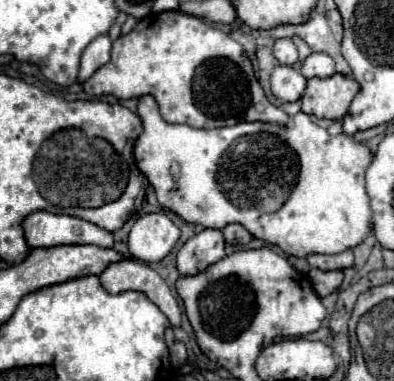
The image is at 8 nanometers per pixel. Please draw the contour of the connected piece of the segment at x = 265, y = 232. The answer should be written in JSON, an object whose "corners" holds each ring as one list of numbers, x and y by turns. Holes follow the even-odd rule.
{"corners":[[143,95,139,99,137,115,143,121,143,133,135,141,135,151,133,151,137,169,141,173,145,173,145,177,153,185,153,189,157,193,157,201,163,207,177,213,187,223,213,227,213,229,223,229,229,223,239,223,255,239,263,239,271,245,277,245,281,251,285,251,287,255,293,255,293,257,307,257,311,253,329,253,329,255,341,253,345,249,357,247,369,233,373,233,373,229,371,229,371,205,369,205,369,195,365,191,365,171,373,161,373,153,369,151,367,145,355,141,353,137,349,137,345,133,333,137,333,135,327,133,327,129,313,123,311,117,305,115,305,113,297,113,293,117,295,119,293,125,275,125,275,123,261,123,261,121,257,121,257,123,237,123,233,127,215,127,215,129,195,129,195,127,189,127,189,125,171,125,171,123,163,121,163,117,159,115,159,105,151,95],[175,161,177,161,177,169,179,169,177,175,173,175,173,169,171,169]]}

